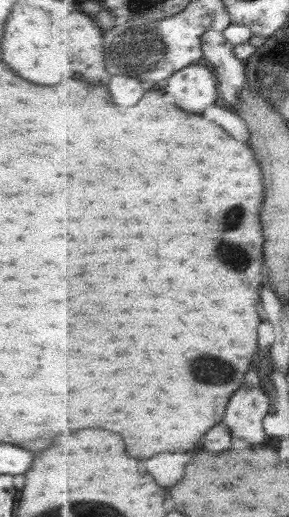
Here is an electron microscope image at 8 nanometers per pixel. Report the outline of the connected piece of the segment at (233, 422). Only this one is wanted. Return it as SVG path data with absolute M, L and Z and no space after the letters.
M244 384L228 404L226 424L234 436L252 444L262 444L269 434L264 430L264 418L270 412L270 398L259 386Z

